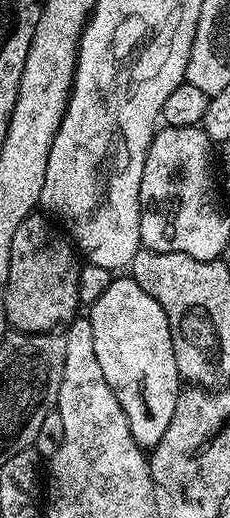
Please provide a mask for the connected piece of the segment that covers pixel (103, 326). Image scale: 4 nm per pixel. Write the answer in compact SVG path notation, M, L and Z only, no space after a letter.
M122 277L111 278L100 301L89 304L92 345L96 345L100 373L104 373L104 381L108 381L120 409L124 409L124 417L128 417L132 437L143 449L152 449L164 437L168 421L172 421L180 390L172 333L160 301L144 293L133 277L118 278Z

